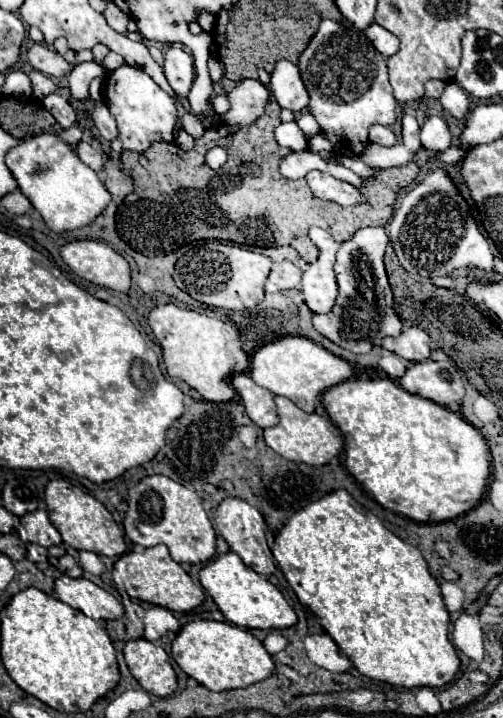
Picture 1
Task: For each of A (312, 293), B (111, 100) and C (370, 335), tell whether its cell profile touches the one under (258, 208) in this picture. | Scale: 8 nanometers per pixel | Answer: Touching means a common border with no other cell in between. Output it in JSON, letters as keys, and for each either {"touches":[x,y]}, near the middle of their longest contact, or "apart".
{"A":{"touches":[314,243]},"B":{"touches":[147,150]},"C":{"touches":[359,229]}}

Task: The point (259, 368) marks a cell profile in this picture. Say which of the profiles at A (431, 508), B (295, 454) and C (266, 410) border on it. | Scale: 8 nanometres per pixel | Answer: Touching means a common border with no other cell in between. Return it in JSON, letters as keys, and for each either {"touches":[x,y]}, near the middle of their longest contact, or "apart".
{"A":{"touches":[332,387]},"B":{"touches":[295,404]},"C":{"touches":[260,385]}}

